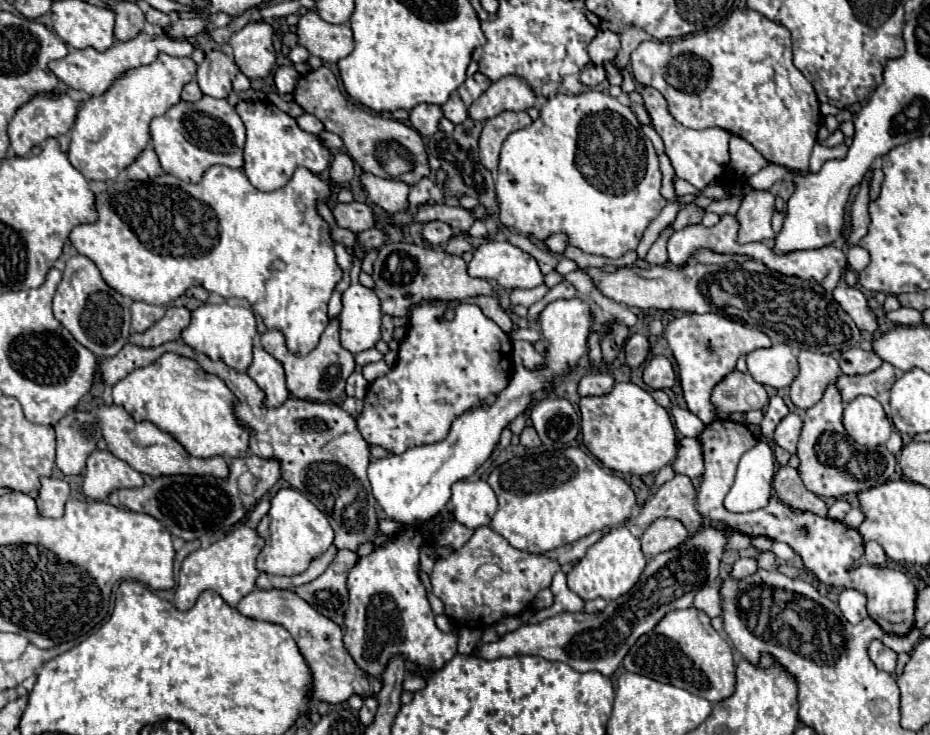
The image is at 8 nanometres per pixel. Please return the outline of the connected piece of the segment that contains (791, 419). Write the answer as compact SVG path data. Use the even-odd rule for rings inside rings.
M788 413L774 431L774 441L788 453L796 453L796 443L802 431L802 419L796 413Z

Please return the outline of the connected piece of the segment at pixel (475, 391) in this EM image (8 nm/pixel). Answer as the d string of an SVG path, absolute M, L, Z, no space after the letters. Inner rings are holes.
M422 301L412 309L408 331L404 341L400 343L396 365L390 369L388 375L370 383L364 397L364 409L356 419L358 431L366 439L366 443L380 445L390 453L402 453L404 449L408 449L408 445L442 441L456 417L482 405L488 397L496 397L502 389L506 389L512 371L512 339L492 319L488 319L478 305L460 303L454 307L454 321L438 321L444 311L446 301Z

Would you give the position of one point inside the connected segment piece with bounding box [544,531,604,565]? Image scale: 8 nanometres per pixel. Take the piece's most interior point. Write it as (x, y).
(577, 550)

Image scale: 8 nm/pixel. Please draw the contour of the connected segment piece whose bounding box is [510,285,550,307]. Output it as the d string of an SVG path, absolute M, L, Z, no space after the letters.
M538 285L536 289L522 289L522 291L514 291L512 293L512 303L514 305L526 305L526 307L530 307L532 303L536 303L536 301L540 301L546 293L548 293L550 289L546 287L546 285Z

